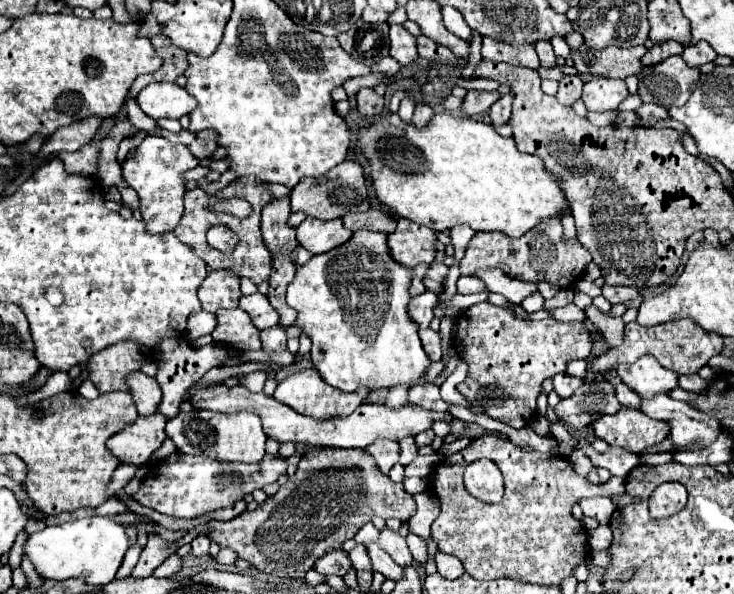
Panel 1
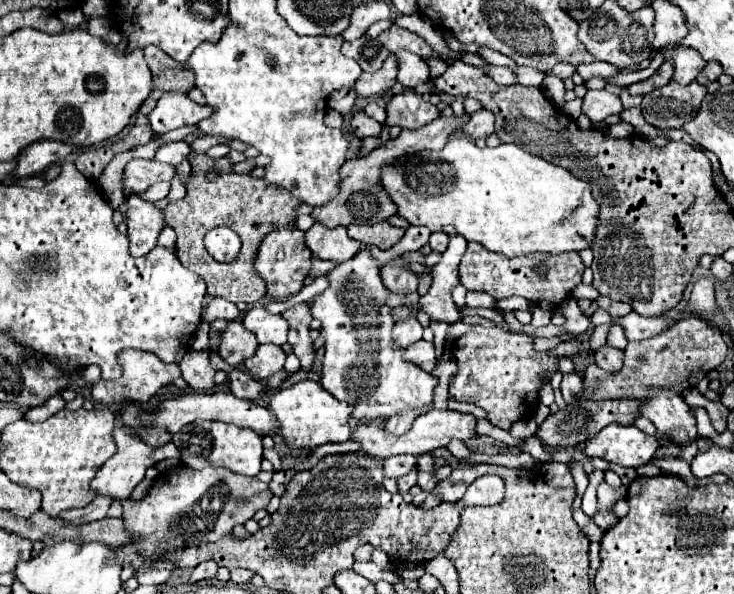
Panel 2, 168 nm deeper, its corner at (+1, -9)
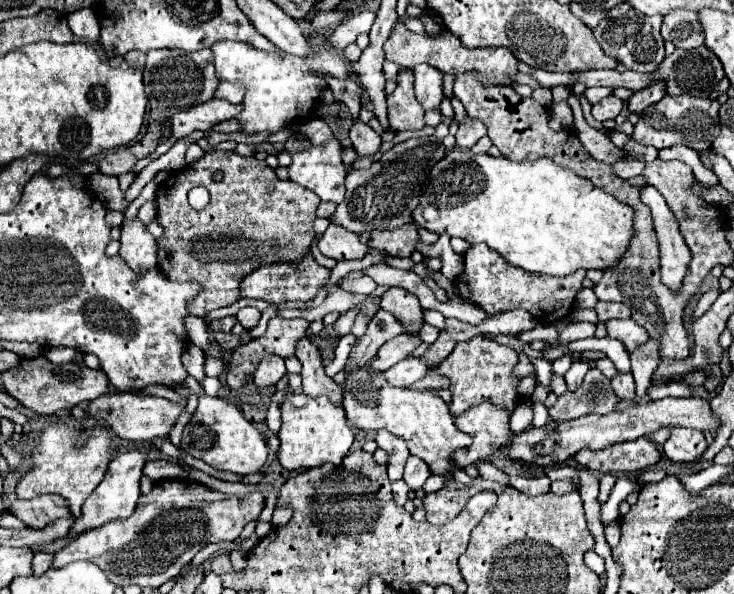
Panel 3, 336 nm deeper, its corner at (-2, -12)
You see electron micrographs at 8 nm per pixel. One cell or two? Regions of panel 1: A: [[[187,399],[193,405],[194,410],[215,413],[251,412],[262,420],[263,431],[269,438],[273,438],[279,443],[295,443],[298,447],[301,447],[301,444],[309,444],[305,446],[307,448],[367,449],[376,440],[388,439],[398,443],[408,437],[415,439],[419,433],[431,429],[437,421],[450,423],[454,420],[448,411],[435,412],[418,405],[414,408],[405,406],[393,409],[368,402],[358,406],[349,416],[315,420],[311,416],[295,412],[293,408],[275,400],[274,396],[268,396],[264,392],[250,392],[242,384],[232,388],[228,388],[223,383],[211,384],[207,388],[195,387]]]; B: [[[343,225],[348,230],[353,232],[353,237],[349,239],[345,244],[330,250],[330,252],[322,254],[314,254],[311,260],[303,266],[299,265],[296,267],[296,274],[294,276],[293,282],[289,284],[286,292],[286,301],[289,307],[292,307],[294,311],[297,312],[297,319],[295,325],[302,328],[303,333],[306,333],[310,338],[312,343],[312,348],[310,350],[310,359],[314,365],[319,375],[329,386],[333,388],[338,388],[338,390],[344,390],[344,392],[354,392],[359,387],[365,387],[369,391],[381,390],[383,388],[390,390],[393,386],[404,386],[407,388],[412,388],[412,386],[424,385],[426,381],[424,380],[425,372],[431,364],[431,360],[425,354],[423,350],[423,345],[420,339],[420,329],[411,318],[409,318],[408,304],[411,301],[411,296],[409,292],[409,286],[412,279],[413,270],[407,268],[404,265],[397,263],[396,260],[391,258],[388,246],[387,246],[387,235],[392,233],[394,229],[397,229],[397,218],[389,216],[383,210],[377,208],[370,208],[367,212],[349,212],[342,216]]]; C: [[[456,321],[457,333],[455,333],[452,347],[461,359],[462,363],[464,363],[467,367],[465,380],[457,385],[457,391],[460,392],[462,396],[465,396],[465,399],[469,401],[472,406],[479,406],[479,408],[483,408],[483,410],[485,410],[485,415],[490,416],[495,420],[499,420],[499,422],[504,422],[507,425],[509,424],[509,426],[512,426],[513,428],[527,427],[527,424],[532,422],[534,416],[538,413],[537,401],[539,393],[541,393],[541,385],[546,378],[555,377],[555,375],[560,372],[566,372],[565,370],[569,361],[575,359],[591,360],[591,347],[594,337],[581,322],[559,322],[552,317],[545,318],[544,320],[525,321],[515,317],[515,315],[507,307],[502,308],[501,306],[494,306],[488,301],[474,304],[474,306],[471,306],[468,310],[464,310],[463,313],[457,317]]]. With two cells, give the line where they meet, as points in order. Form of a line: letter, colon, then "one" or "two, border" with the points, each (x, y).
A: one
B: two, border (353, 233), (357, 229), (371, 229), (373, 231), (381, 231), (386, 235)
C: one

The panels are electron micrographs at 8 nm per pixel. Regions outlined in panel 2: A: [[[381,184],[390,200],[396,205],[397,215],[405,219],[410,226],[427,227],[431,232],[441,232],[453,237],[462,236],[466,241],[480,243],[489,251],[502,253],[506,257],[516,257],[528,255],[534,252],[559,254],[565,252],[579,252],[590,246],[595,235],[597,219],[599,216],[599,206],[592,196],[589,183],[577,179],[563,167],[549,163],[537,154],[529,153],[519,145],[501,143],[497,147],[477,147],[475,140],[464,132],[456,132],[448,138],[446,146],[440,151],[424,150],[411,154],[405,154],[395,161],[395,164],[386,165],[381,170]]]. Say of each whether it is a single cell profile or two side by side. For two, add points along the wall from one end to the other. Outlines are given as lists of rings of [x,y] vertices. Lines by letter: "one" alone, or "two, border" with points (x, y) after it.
A: one

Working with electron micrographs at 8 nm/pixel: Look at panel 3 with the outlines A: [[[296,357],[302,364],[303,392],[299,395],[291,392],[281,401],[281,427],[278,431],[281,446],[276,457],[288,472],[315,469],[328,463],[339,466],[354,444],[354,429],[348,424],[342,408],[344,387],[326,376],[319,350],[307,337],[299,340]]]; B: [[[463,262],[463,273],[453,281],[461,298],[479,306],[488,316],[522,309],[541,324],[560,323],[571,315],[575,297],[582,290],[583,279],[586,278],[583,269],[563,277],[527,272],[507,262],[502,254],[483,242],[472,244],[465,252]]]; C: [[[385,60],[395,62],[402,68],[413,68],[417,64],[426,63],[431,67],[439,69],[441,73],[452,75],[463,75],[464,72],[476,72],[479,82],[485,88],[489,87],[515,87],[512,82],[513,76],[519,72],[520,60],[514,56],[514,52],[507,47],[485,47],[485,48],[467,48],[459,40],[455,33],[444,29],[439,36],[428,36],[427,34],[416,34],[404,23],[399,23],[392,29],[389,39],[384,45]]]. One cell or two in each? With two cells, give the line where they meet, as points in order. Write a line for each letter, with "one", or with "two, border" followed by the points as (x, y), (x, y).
A: two, border (301, 393), (311, 397), (324, 395), (334, 405), (341, 407)
B: one
C: one

